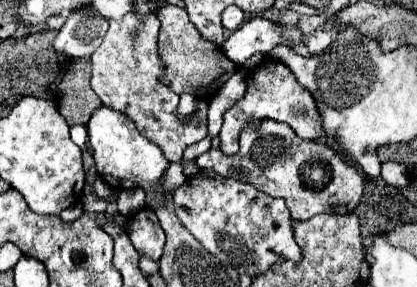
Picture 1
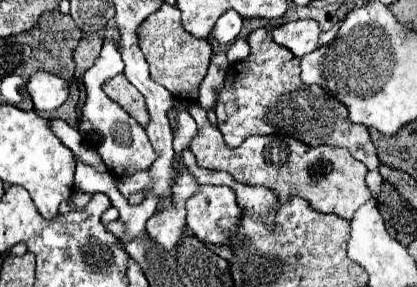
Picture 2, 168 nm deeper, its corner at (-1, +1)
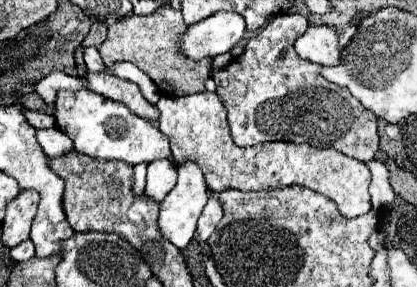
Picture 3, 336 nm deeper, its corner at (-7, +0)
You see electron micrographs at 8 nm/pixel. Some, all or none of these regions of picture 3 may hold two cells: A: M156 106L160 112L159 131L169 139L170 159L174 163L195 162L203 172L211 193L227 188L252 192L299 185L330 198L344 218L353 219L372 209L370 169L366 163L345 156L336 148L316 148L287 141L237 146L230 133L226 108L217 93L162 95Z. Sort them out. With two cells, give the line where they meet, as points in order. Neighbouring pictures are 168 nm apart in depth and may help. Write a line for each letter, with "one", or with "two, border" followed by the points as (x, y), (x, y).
A: one

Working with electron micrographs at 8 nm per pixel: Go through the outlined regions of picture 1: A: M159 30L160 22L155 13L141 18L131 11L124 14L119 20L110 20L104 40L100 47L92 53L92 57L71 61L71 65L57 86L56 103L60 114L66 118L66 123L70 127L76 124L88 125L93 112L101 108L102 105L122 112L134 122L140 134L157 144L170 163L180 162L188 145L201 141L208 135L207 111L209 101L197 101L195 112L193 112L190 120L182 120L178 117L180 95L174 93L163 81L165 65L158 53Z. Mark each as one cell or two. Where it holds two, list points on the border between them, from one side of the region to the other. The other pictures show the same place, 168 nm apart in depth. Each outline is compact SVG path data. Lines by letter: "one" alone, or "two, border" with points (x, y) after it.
A: two, border (89, 59), (90, 86), (103, 104)

